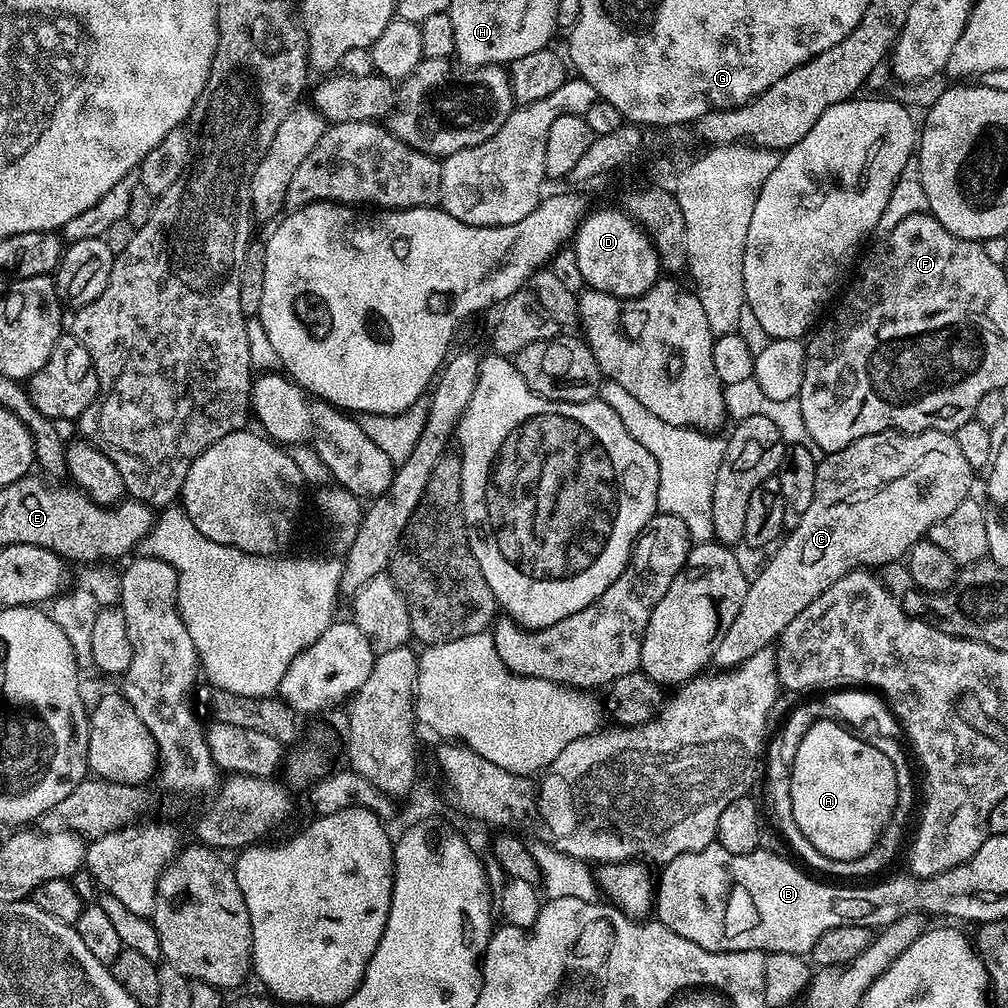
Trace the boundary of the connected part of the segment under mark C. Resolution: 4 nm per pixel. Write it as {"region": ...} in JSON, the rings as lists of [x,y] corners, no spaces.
{"region":[[[895,430],[879,432],[870,434],[866,438],[858,438],[858,442],[850,442],[850,446],[846,446],[842,450],[827,453],[823,459],[816,465],[814,498],[810,498],[810,506],[806,509],[806,514],[802,514],[802,522],[798,522],[798,526],[790,529],[787,535],[779,541],[778,547],[775,549],[777,552],[769,558],[768,565],[756,577],[754,575],[751,577],[748,593],[742,602],[742,610],[738,610],[738,618],[734,618],[734,622],[730,622],[730,630],[726,630],[726,634],[722,634],[722,642],[718,642],[711,658],[711,663],[717,664],[715,666],[717,669],[736,668],[742,662],[746,662],[746,658],[754,658],[754,654],[758,654],[758,650],[775,645],[776,641],[780,639],[782,630],[786,630],[786,626],[790,626],[790,622],[794,622],[794,618],[798,618],[798,614],[802,614],[802,610],[806,610],[806,606],[810,606],[810,602],[814,602],[814,598],[818,598],[826,590],[830,590],[830,586],[834,582],[838,582],[838,578],[842,578],[846,573],[855,572],[861,566],[872,566],[868,564],[879,566],[895,560],[903,561],[909,550],[919,540],[927,537],[930,526],[934,526],[934,522],[942,522],[942,518],[946,518],[946,514],[950,514],[958,507],[958,502],[969,499],[968,487],[971,486],[972,476],[974,476],[974,470],[966,462],[962,450],[958,450],[955,435],[946,432],[897,432]]]}

